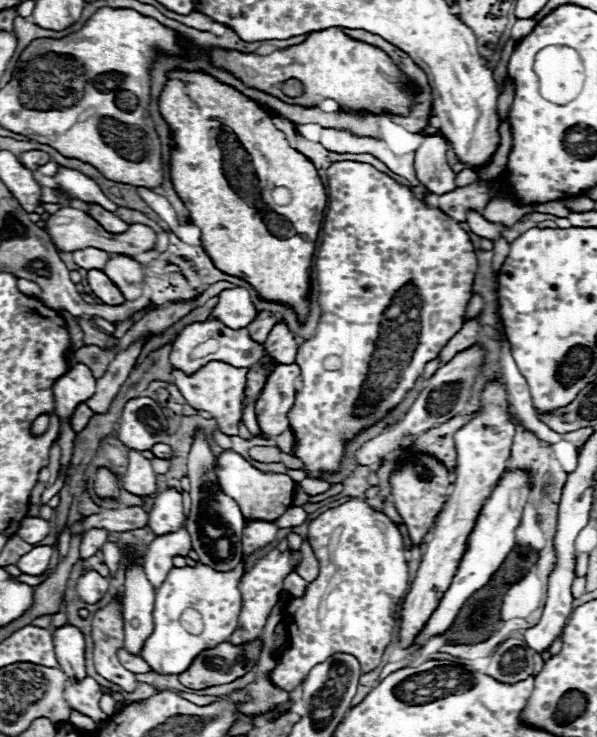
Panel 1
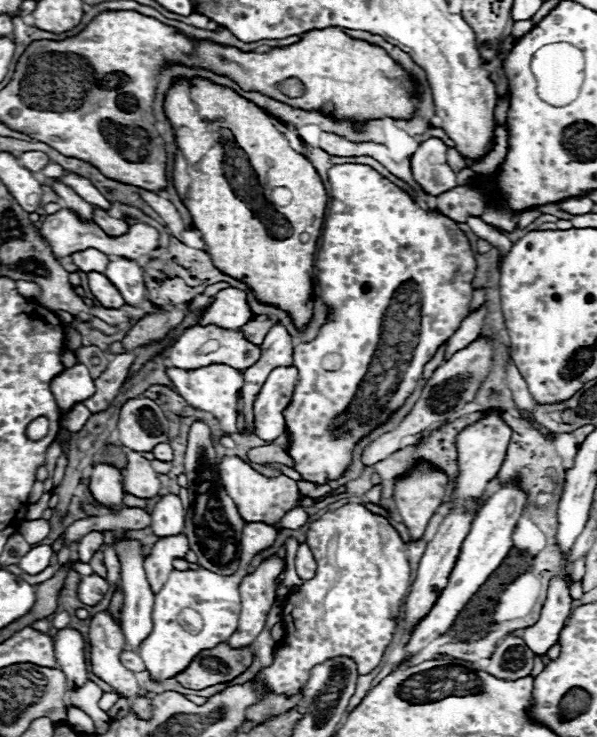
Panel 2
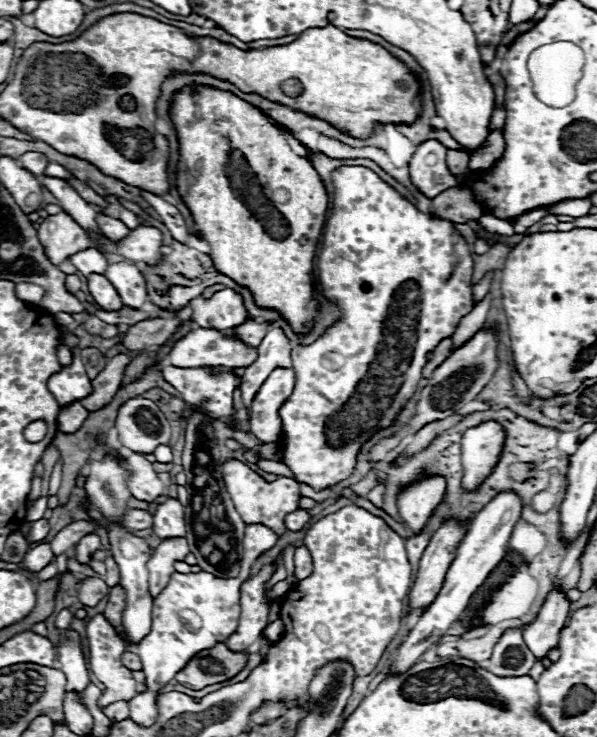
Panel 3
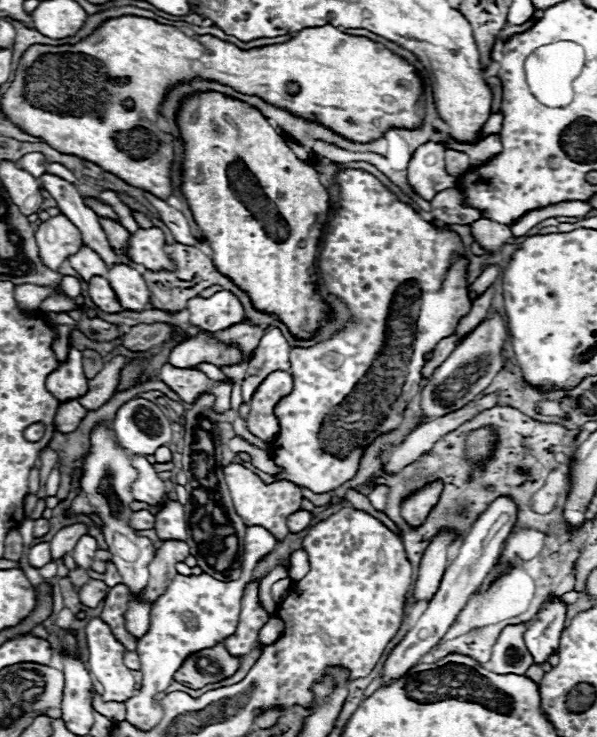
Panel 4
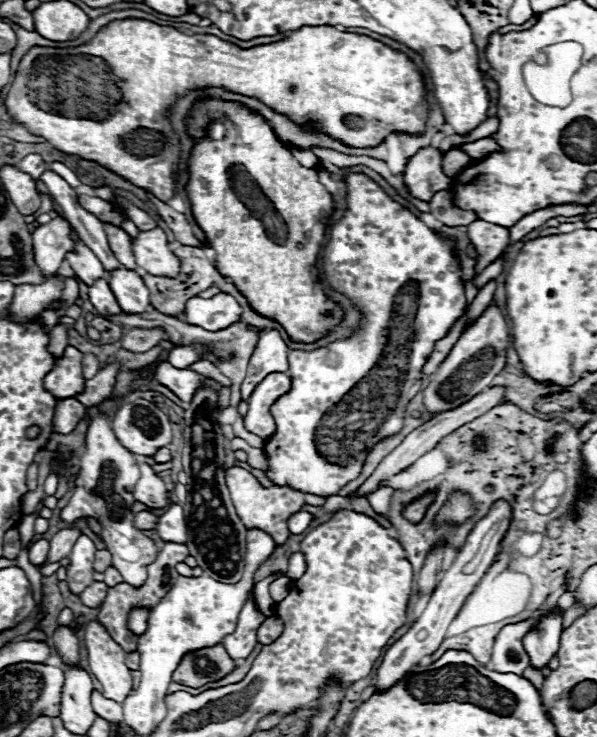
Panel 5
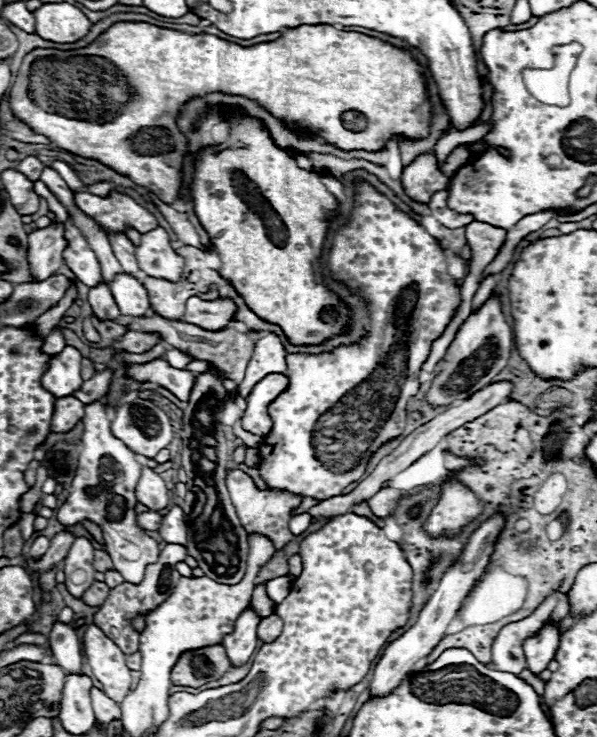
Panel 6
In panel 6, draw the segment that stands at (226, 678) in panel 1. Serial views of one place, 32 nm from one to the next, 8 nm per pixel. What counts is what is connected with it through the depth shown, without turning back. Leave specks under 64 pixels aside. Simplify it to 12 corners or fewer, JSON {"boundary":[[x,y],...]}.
{"boundary":[[220,644],[184,652],[174,686],[198,688],[230,668]]}

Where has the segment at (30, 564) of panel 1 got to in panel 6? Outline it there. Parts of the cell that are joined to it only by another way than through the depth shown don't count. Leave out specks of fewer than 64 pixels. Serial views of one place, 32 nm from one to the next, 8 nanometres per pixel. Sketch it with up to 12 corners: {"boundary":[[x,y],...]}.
{"boundary":[[36,536],[30,556],[40,558],[48,550],[48,538]]}

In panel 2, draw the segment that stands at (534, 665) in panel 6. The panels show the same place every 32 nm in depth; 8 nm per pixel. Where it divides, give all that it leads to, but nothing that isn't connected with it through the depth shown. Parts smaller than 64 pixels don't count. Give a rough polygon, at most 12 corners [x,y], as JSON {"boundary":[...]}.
{"boundary":[[554,576],[526,646],[544,656],[570,616],[568,584]]}

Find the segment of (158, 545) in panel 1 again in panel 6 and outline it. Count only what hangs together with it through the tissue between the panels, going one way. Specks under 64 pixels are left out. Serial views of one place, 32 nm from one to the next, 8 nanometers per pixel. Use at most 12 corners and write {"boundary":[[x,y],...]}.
{"boundary":[[164,544],[140,584],[112,588],[92,622],[122,648],[138,652],[132,620],[166,600],[188,556]]}

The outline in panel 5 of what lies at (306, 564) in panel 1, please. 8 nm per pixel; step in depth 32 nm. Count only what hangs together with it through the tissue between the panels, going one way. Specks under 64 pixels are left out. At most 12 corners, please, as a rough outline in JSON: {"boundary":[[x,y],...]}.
{"boundary":[[304,554],[290,556],[286,576],[298,580],[306,570]]}

